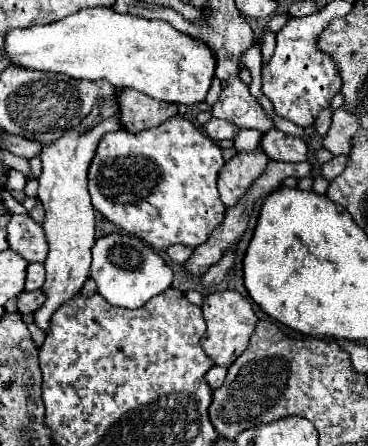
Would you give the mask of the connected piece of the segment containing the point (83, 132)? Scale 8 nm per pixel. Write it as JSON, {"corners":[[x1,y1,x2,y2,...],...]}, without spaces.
{"corners":[[120,113,116,117,104,119,92,129,74,129,72,133,64,133,60,141,54,141,52,145,46,145,42,149,42,175,38,179,38,199,44,205,46,219,44,219,44,233,46,241,50,245,50,253,46,257,46,283,42,287,42,293,46,295,44,305,34,313,34,325,40,327,44,333,50,329,50,317,52,313,76,297,88,279,90,273,90,247,94,241,94,207,90,203,90,195,86,189,86,173,88,165,96,153,96,145,102,137,102,133,118,131,120,125]]}

